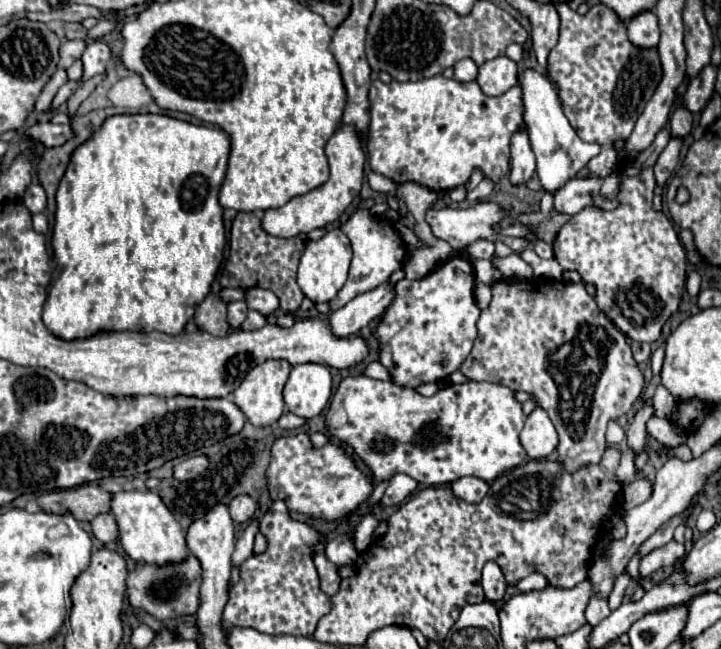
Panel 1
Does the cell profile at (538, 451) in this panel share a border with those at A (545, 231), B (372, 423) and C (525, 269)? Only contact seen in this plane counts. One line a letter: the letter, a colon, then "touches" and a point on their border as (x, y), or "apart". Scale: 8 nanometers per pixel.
A: apart
B: touches (519, 439)
C: apart

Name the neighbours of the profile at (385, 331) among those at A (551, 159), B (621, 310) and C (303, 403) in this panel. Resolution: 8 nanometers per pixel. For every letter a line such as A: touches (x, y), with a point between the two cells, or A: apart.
A: apart
B: apart
C: apart

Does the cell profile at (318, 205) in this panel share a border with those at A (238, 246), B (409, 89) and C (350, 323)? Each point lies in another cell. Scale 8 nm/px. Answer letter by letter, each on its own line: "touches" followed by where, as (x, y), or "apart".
A: touches (277, 235)
B: touches (366, 155)
C: apart

